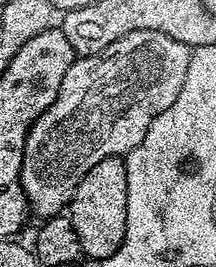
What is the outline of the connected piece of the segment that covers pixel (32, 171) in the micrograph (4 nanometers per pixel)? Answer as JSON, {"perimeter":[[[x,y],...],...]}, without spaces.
{"perimeter":[[[138,31],[113,41],[113,45],[101,49],[101,53],[76,58],[75,63],[69,65],[69,73],[65,73],[65,81],[61,81],[57,101],[53,101],[53,105],[49,105],[49,109],[45,109],[45,113],[41,113],[41,117],[37,117],[37,121],[29,129],[29,137],[25,141],[25,153],[21,161],[19,176],[21,177],[23,192],[27,198],[27,206],[32,216],[39,215],[38,218],[44,220],[60,214],[71,202],[78,183],[82,181],[82,178],[89,172],[89,169],[92,169],[93,165],[100,164],[105,158],[125,157],[133,149],[137,149],[137,145],[141,145],[141,141],[145,141],[145,133],[149,133],[149,125],[153,125],[153,121],[161,113],[165,113],[165,109],[169,109],[169,105],[173,105],[173,101],[177,101],[177,93],[181,93],[181,85],[185,85],[185,73],[189,73],[191,53],[192,48],[186,47],[181,41],[173,41],[173,37],[165,37],[165,33],[160,31]]]}

